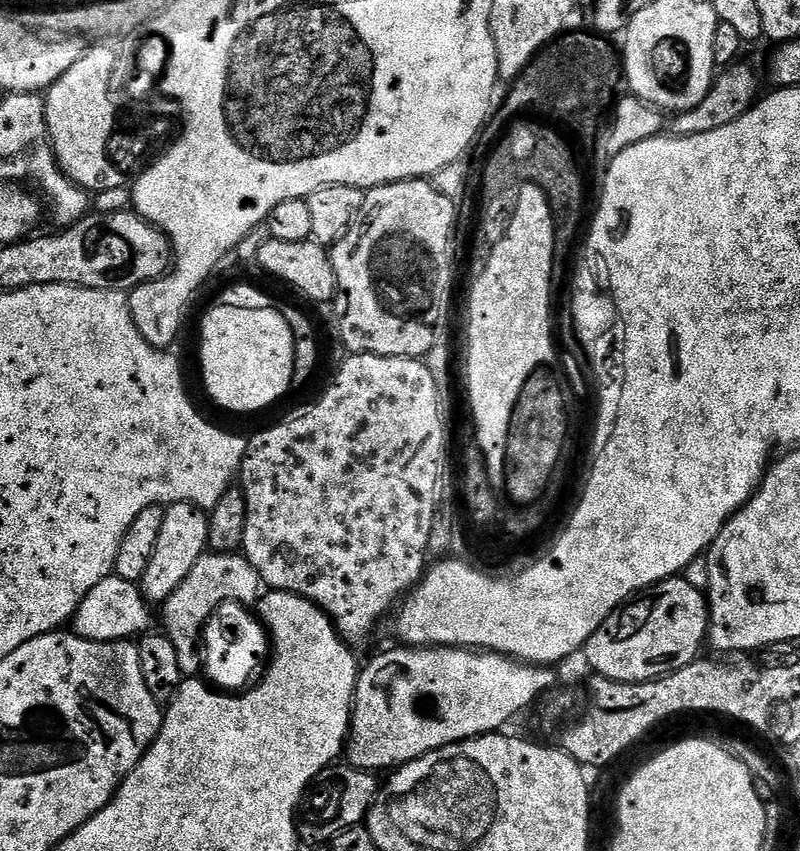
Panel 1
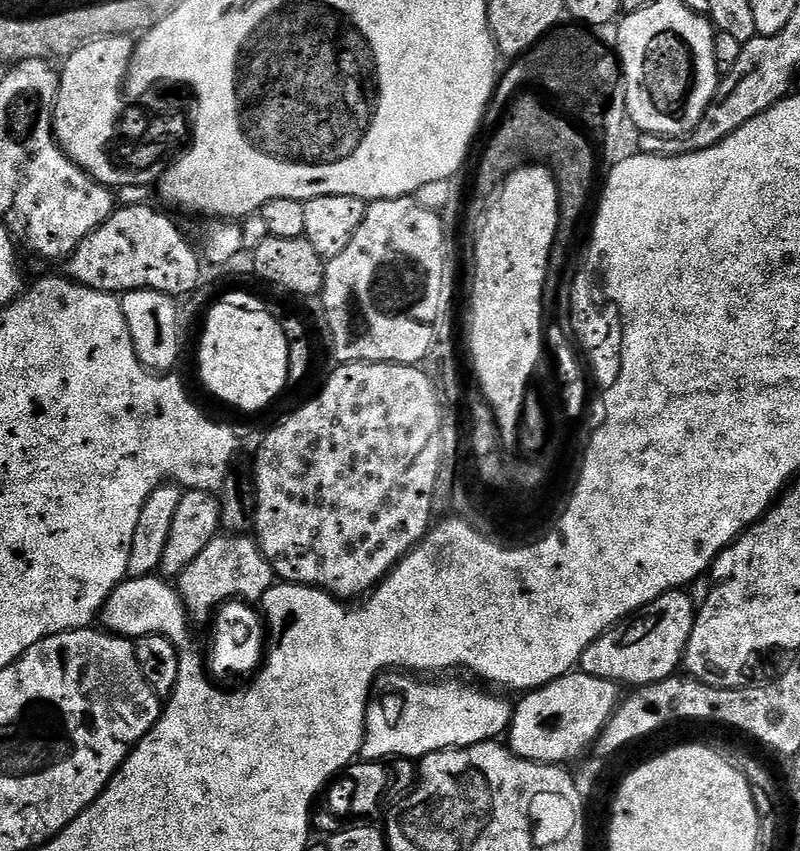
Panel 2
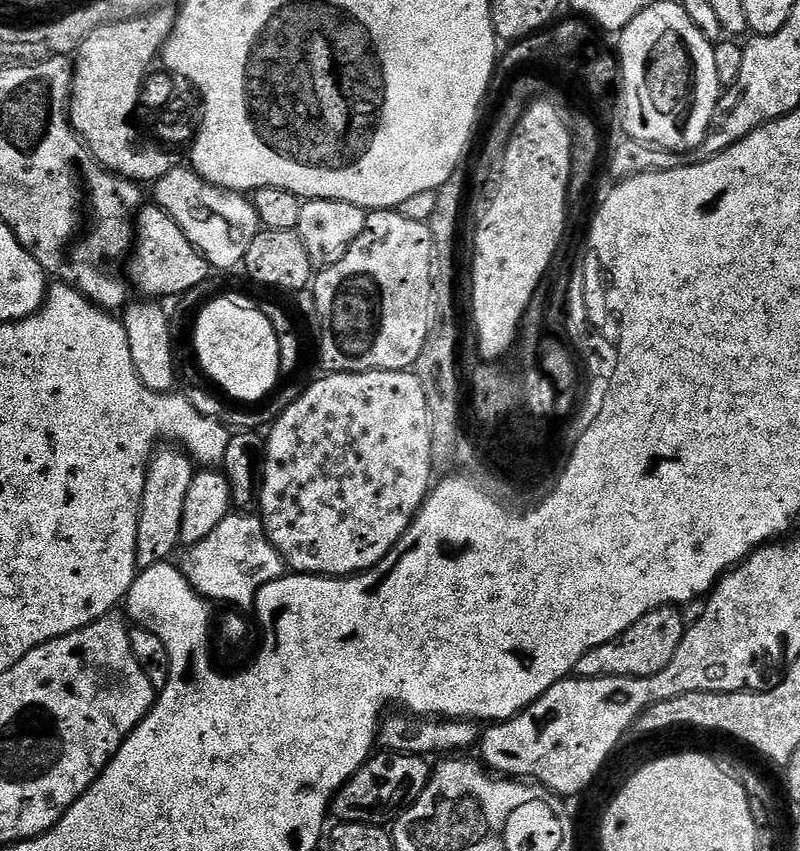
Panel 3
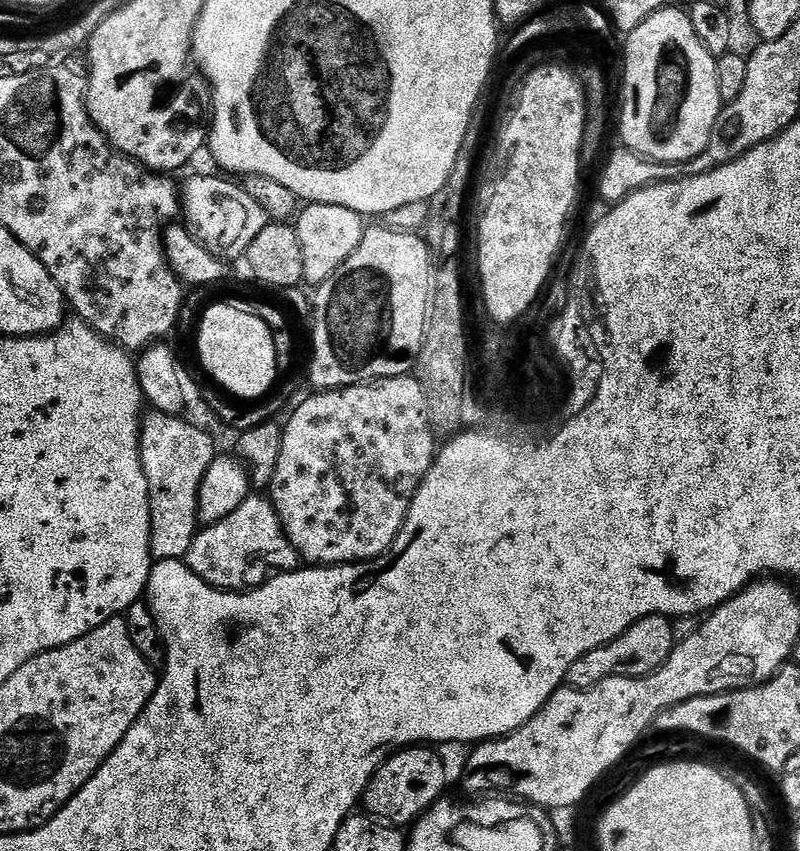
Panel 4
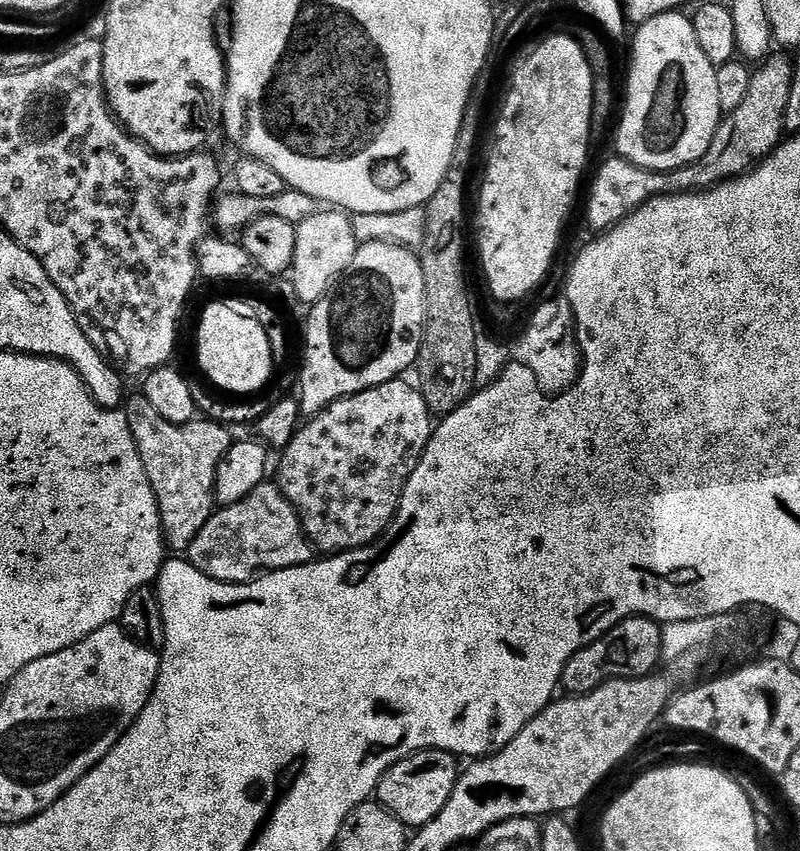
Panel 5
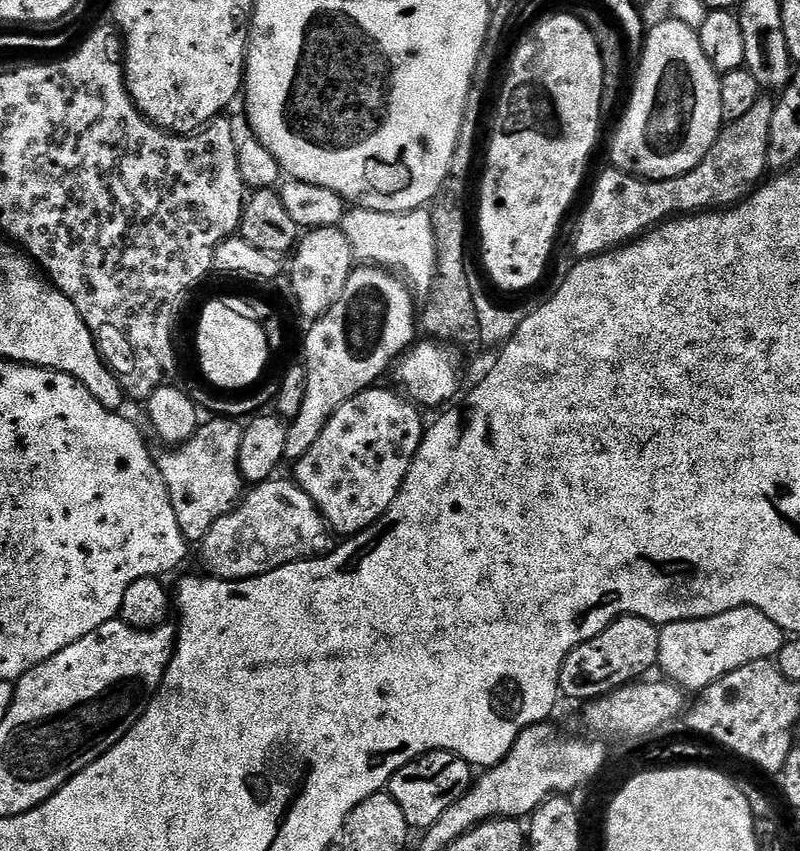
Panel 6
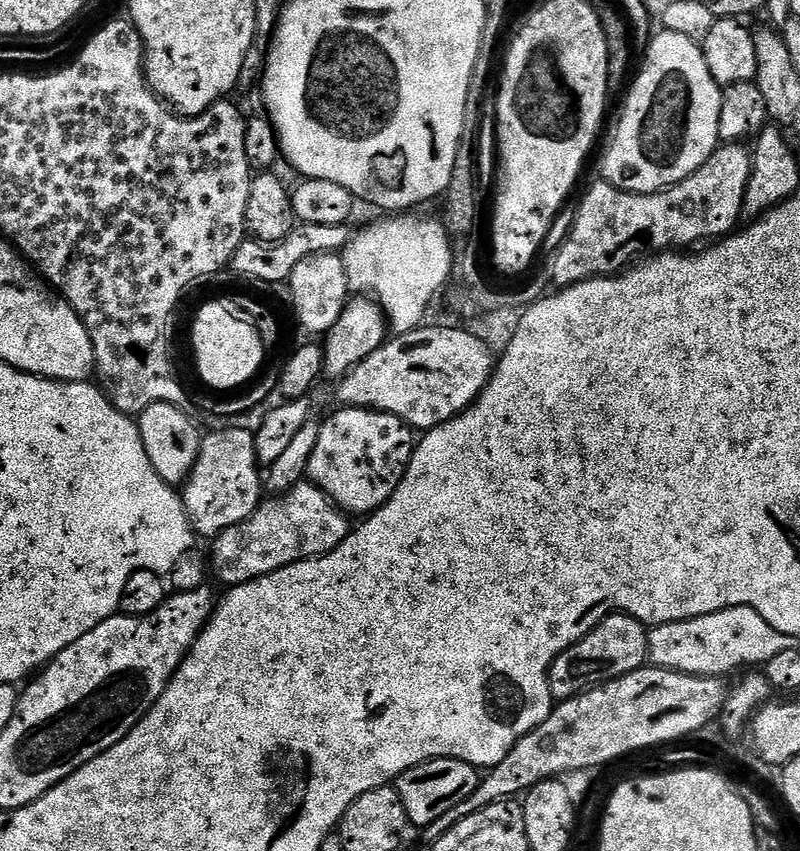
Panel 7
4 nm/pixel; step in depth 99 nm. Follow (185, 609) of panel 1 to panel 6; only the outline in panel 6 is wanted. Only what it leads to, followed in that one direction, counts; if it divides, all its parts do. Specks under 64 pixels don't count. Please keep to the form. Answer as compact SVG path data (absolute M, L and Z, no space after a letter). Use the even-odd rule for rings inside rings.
M273 478L249 487L245 491L236 508L214 526L210 526L210 534L198 545L200 556L204 559L203 571L209 577L218 580L245 580L266 574L270 570L278 570L284 564L293 564L299 560L314 560L318 556L327 556L334 547L334 536L328 523L322 518L318 506L310 502L310 494L302 490L291 479Z

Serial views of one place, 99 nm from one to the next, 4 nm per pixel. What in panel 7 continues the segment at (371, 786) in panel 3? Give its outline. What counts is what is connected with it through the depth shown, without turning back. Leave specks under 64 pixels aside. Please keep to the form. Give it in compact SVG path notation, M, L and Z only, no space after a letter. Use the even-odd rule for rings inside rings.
M443 756L437 760L427 760L406 770L396 777L394 787L396 793L402 798L402 806L408 815L409 825L421 829L430 822L442 818L442 814L454 810L454 806L466 802L466 798L470 798L470 794L478 790L481 779L481 773L473 764Z

